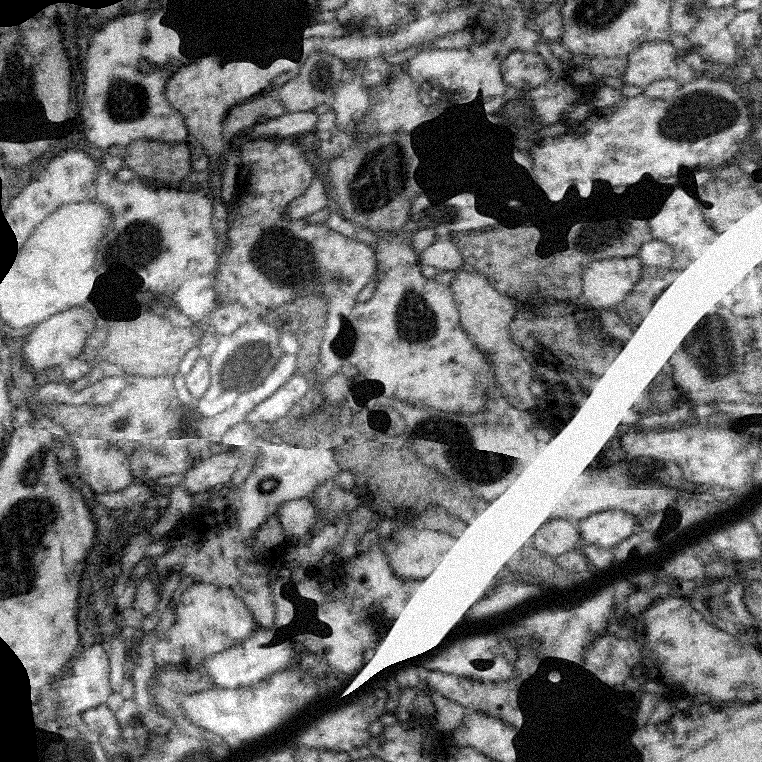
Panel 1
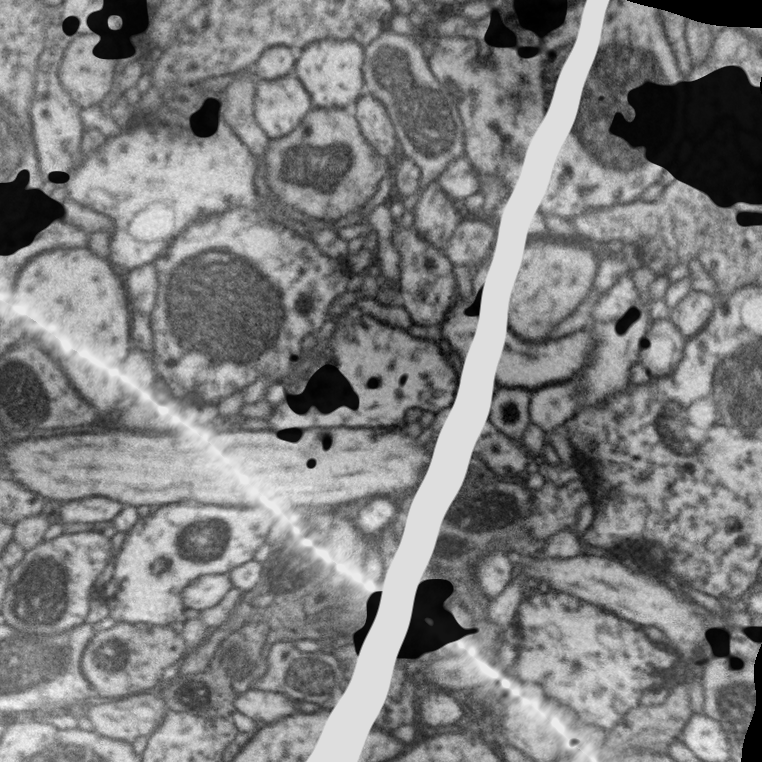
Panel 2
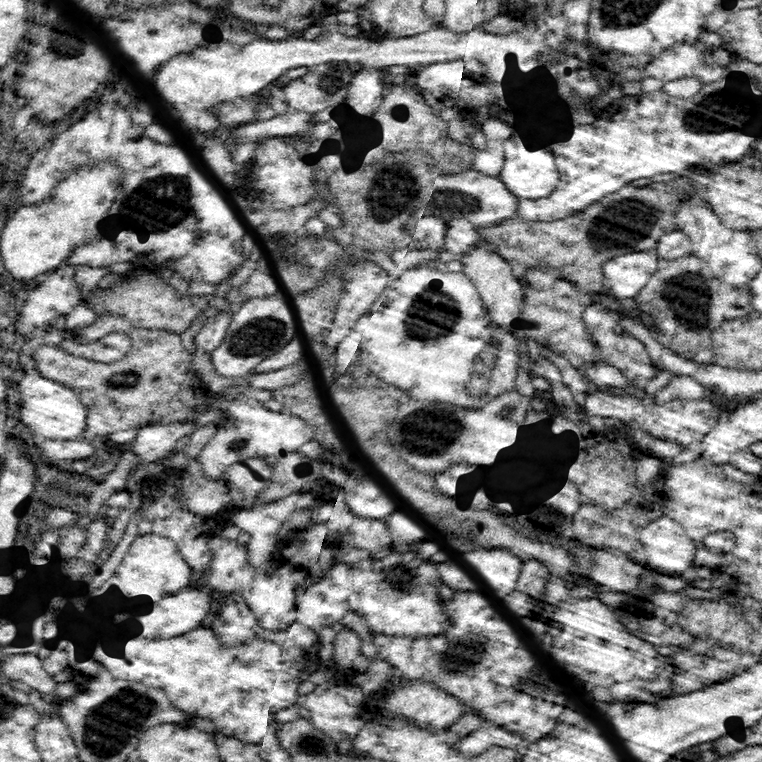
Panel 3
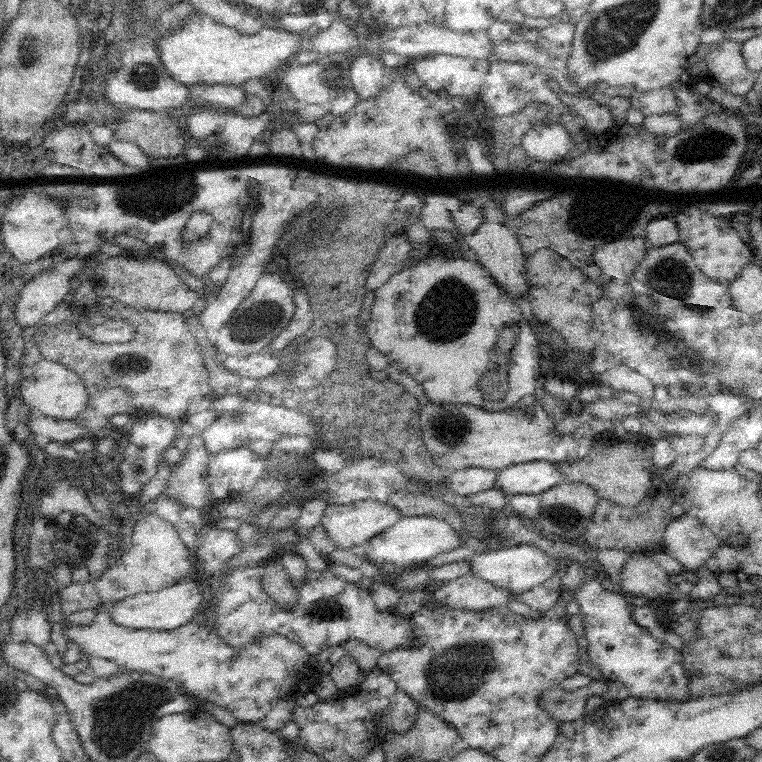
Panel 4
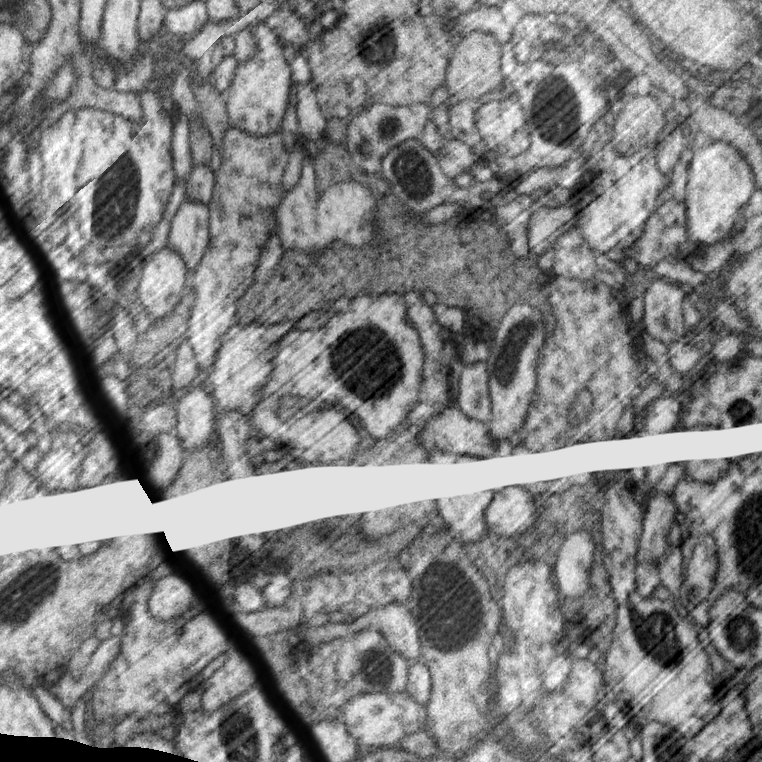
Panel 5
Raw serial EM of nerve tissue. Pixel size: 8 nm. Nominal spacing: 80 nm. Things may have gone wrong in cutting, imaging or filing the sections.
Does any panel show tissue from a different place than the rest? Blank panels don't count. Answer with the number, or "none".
2

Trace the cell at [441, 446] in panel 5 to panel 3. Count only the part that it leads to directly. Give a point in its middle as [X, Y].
[503, 297]

